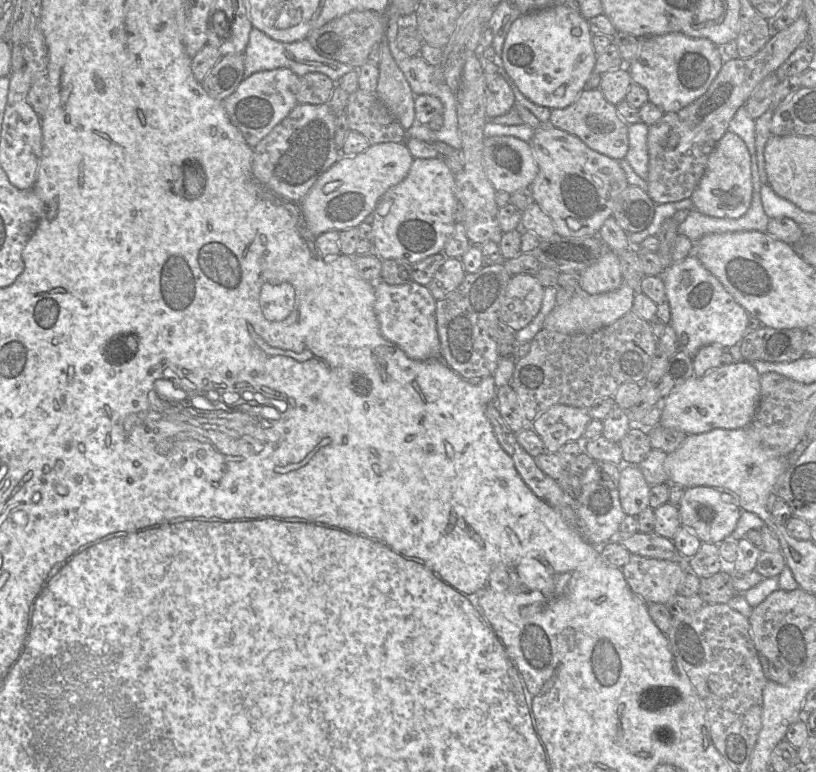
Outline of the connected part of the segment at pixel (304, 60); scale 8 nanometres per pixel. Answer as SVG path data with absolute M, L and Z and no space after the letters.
M254 26L249 33L249 40L243 55L245 78L258 71L272 70L276 68L288 68L299 77L309 72L320 72L327 75L334 82L336 82L344 74L354 69L354 67L348 64L321 56L313 48L307 38L290 43L280 42L272 39Z

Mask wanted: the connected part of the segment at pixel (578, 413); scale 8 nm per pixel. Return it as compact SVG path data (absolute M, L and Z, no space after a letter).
M554 405L533 422L533 430L542 439L546 452L558 453L569 441L582 441L592 420L587 408Z

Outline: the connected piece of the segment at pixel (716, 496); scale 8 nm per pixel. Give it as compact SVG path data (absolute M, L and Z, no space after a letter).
M695 486L686 488L678 509L682 526L693 532L700 541L719 544L734 531L741 515L740 506L724 502L722 493L715 487Z

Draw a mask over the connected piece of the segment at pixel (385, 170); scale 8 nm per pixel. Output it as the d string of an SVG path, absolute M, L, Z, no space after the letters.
M404 142L373 144L356 155L341 155L320 175L301 201L308 229L313 235L319 236L329 230L342 231L357 227L374 211L384 193L405 178L413 160Z

